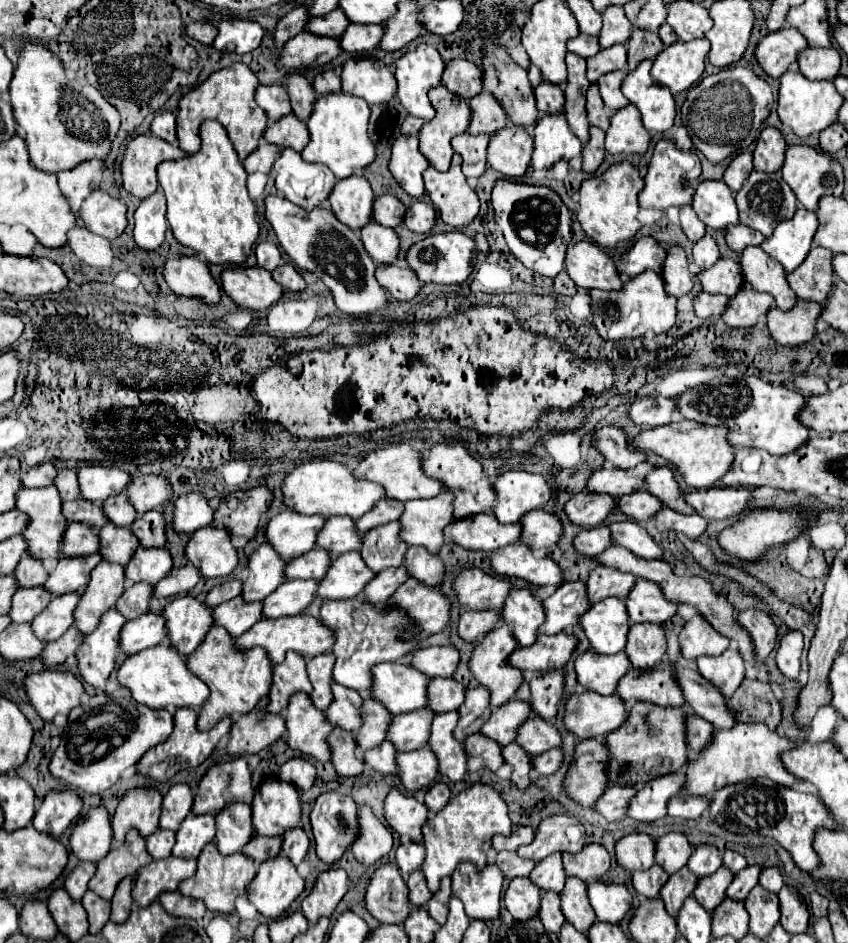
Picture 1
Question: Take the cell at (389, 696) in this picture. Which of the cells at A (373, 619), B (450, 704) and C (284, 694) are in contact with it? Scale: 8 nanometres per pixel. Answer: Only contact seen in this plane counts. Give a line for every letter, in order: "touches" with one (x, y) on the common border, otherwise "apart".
A: touches (371, 674)
B: touches (426, 693)
C: apart

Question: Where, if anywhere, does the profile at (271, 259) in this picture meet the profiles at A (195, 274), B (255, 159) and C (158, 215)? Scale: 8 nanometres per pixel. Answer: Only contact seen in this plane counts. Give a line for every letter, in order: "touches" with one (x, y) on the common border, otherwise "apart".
A: apart
B: apart
C: apart

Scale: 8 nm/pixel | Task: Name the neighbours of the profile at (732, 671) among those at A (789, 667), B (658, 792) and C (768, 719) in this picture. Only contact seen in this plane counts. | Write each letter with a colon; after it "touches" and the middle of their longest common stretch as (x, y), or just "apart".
A: apart
B: apart
C: touches (735, 689)

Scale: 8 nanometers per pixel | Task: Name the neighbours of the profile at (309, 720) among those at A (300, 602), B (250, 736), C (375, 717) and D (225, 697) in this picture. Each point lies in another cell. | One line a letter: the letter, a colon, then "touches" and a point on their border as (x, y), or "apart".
A: apart
B: touches (285, 725)
C: apart
D: apart

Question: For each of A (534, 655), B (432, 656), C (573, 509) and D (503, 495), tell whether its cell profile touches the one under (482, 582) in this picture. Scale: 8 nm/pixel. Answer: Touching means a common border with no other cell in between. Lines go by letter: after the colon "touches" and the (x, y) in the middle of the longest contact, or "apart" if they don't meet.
A: apart
B: apart
C: apart
D: apart

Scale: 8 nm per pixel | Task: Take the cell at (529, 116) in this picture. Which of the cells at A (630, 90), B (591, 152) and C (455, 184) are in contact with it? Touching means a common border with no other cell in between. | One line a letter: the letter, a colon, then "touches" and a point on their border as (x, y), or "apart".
A: apart
B: apart
C: apart

